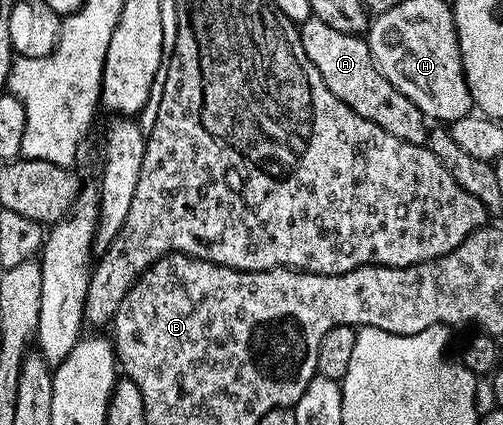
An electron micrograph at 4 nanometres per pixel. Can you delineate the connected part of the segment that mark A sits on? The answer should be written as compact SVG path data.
M313 17L300 24L300 34L304 53L308 53L308 61L320 69L320 77L324 77L324 85L344 101L360 117L380 125L392 137L400 137L400 141L425 144L428 139L428 120L420 108L400 89L396 89L376 69L370 56L370 46L366 44L362 35L340 33L340 29L332 29L332 25L324 25L324 21Z

